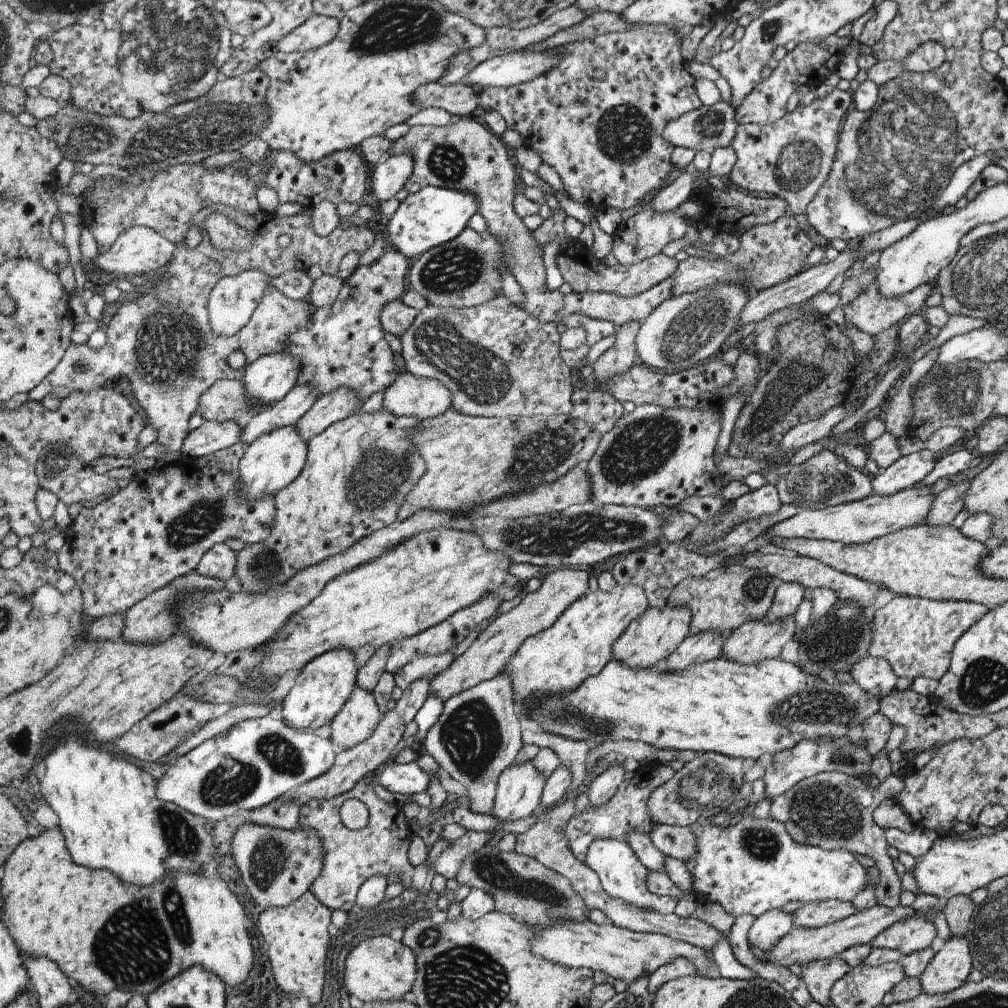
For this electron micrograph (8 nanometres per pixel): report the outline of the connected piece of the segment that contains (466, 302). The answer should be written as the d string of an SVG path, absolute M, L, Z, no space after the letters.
M466 227L452 240L423 252L413 260L409 280L411 289L427 298L429 305L470 308L486 304L502 294L501 267L506 268L501 240L487 230L475 232Z

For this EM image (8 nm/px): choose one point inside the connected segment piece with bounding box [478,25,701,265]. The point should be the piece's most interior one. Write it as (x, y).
(596, 116)

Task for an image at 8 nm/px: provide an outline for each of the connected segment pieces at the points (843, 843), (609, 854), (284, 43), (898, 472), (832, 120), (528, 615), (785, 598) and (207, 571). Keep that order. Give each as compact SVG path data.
M821 772L775 796L769 804L769 818L783 824L795 844L809 844L827 851L843 848L871 858L879 872L873 888L875 902L893 908L899 905L900 878L896 877L892 860L886 854L884 830L873 822L872 813L881 800L895 798L904 785L902 778L890 775L876 787L869 788L856 777L841 772Z
M601 839L593 840L587 846L585 852L586 865L596 876L601 884L601 888L611 898L621 900L623 904L635 906L639 910L649 910L657 914L671 914L677 905L678 900L667 896L655 896L647 890L647 872L643 864L635 857L631 848L620 840Z
M313 16L281 40L279 50L285 53L308 52L330 44L339 35L341 19Z
M929 450L901 456L875 476L868 477L870 492L883 497L913 487L933 470L935 462L936 458Z
M830 88L823 98L814 99L807 106L797 106L793 112L785 114L780 120L765 125L743 124L736 128L735 136L729 144L734 151L736 160L726 181L731 181L737 188L755 192L755 194L772 194L788 204L792 214L804 213L807 204L811 202L821 184L827 179L833 160L839 136L839 122L845 116L852 95L849 91L842 92Z
M567 567L547 572L541 580L541 586L535 592L522 594L518 606L505 614L497 615L487 628L471 641L471 646L463 654L457 656L443 672L439 672L431 682L428 682L429 694L439 696L439 700L445 703L445 700L450 699L453 694L459 694L481 682L491 680L497 675L499 668L503 668L503 664L507 664L507 660L517 652L523 640L545 628L550 628L569 604L573 604L586 594L589 575L589 571Z
M793 582L791 584L777 584L773 601L771 606L769 606L769 610L767 610L764 620L767 622L777 622L777 620L783 620L787 616L793 616L797 606L803 600L803 592L803 586L793 584Z
M225 543L215 544L206 556L203 556L202 563L196 569L199 575L217 578L223 582L236 576L237 553L231 546Z

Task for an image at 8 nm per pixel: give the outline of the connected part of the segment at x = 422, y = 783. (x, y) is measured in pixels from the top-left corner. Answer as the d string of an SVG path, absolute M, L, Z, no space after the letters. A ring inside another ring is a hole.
M416 762L408 764L385 764L375 773L374 780L390 793L420 794L426 792L429 784L429 776L417 767Z

